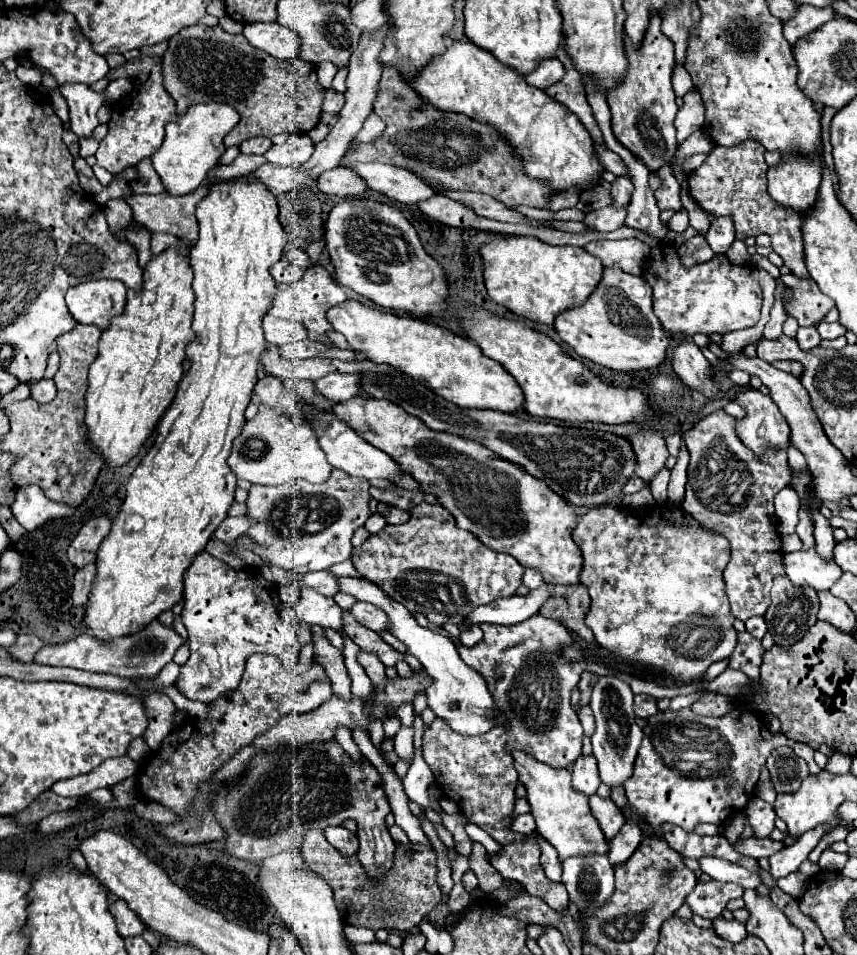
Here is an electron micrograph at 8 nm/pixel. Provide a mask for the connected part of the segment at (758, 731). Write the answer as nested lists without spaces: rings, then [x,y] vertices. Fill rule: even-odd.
[[[738,701],[732,711],[722,717],[698,717],[690,709],[660,711],[648,719],[644,727],[646,739],[634,763],[634,775],[626,779],[626,807],[622,809],[634,823],[646,823],[656,837],[664,837],[662,825],[678,825],[694,831],[700,823],[724,825],[734,813],[742,811],[756,793],[760,771],[772,749],[788,745],[806,759],[812,775],[820,773],[814,761],[814,749],[790,741],[780,733],[772,733],[764,719],[756,715],[746,701]],[[674,745],[680,751],[674,751]]]

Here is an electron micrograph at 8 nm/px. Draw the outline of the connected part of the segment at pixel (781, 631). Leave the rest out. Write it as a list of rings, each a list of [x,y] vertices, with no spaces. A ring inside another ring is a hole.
[[[788,577],[774,579],[772,605],[764,619],[776,645],[794,645],[816,623],[818,597],[810,587],[794,587]]]

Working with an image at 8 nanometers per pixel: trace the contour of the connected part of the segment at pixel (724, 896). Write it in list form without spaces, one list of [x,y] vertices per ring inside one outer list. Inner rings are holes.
[[[698,881],[694,891],[684,899],[684,903],[692,909],[694,915],[700,915],[704,919],[716,919],[726,903],[730,899],[742,897],[744,889],[738,887],[736,883],[718,883],[718,881]]]

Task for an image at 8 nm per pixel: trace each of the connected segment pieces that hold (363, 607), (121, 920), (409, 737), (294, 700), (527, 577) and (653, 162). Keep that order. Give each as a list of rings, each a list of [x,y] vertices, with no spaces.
[[[358,601],[358,603],[354,603],[354,605],[348,609],[348,613],[350,613],[356,621],[360,621],[364,627],[368,627],[368,629],[372,629],[372,631],[376,631],[376,633],[386,631],[386,625],[388,625],[386,615],[384,615],[378,607],[374,607],[374,605],[370,605],[370,603]]]
[[[116,899],[112,905],[110,905],[110,911],[114,913],[116,917],[116,923],[118,923],[118,933],[122,937],[136,937],[136,935],[142,935],[142,931],[146,929],[146,925],[142,925],[142,919],[138,919],[138,915],[134,915],[130,911],[130,907],[126,907],[126,903],[122,903],[122,899]]]
[[[400,727],[400,731],[394,737],[394,751],[398,753],[398,757],[408,759],[412,757],[412,749],[414,749],[414,727]]]
[[[330,681],[312,683],[302,695],[296,693],[296,695],[284,697],[278,709],[284,711],[284,713],[308,713],[308,711],[314,711],[314,709],[322,707],[328,701],[330,693],[332,693]]]
[[[526,569],[524,577],[522,577],[522,583],[528,585],[530,589],[536,589],[536,587],[540,587],[540,585],[544,583],[544,579],[538,575],[538,571],[534,571],[534,569]]]
[[[652,9],[650,13],[650,25],[644,33],[644,39],[640,43],[640,47],[634,47],[634,43],[628,39],[628,35],[624,35],[624,51],[628,57],[628,71],[622,77],[620,85],[616,85],[614,89],[608,91],[608,105],[610,105],[610,113],[612,113],[612,129],[614,135],[618,137],[618,141],[628,147],[636,157],[640,157],[652,171],[656,171],[658,167],[662,167],[664,163],[668,163],[676,151],[676,127],[674,127],[674,117],[678,113],[676,107],[676,95],[670,83],[672,77],[672,69],[674,69],[674,45],[670,43],[670,39],[666,39],[660,31],[660,15]]]

